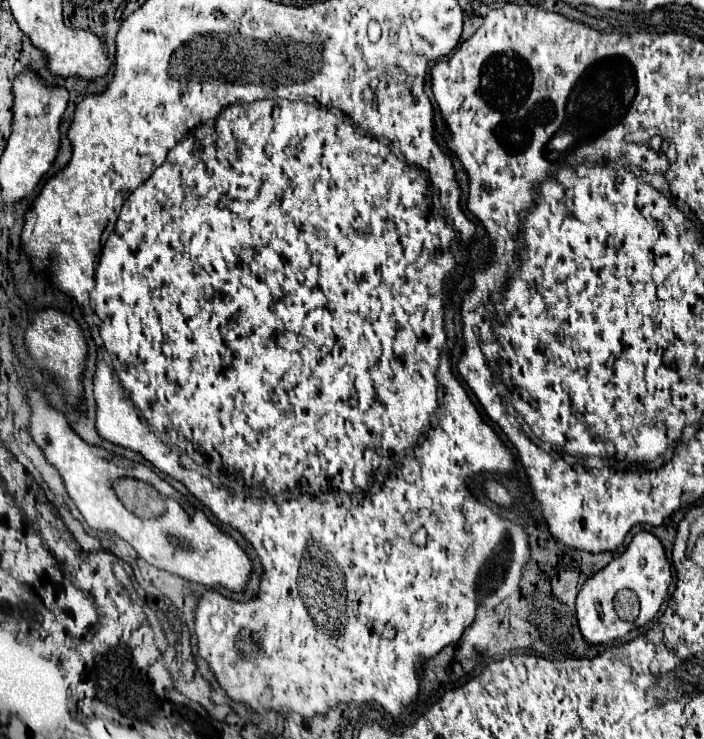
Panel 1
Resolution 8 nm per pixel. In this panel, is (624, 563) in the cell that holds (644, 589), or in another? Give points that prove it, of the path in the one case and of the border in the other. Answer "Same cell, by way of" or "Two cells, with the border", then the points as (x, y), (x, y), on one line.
Same cell, by way of (635, 574)

